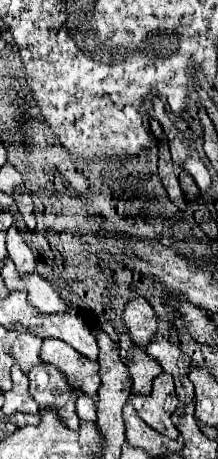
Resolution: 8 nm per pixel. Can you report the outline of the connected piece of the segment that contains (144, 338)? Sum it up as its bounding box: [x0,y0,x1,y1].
[122,301,158,349]

